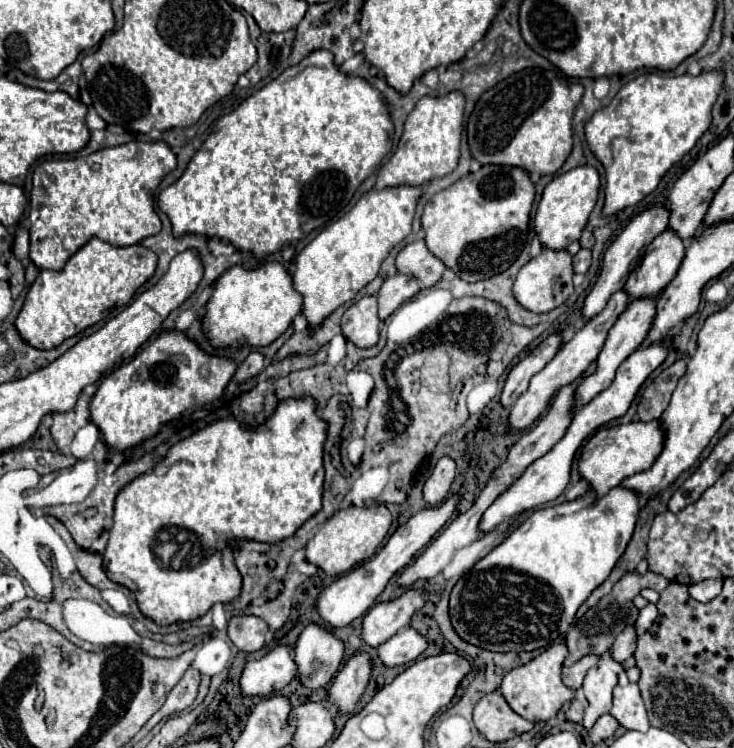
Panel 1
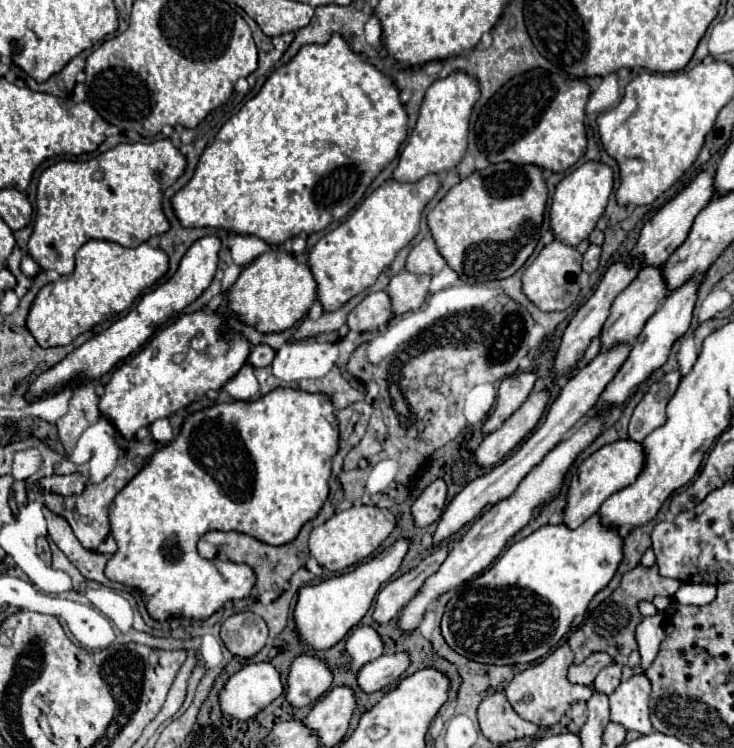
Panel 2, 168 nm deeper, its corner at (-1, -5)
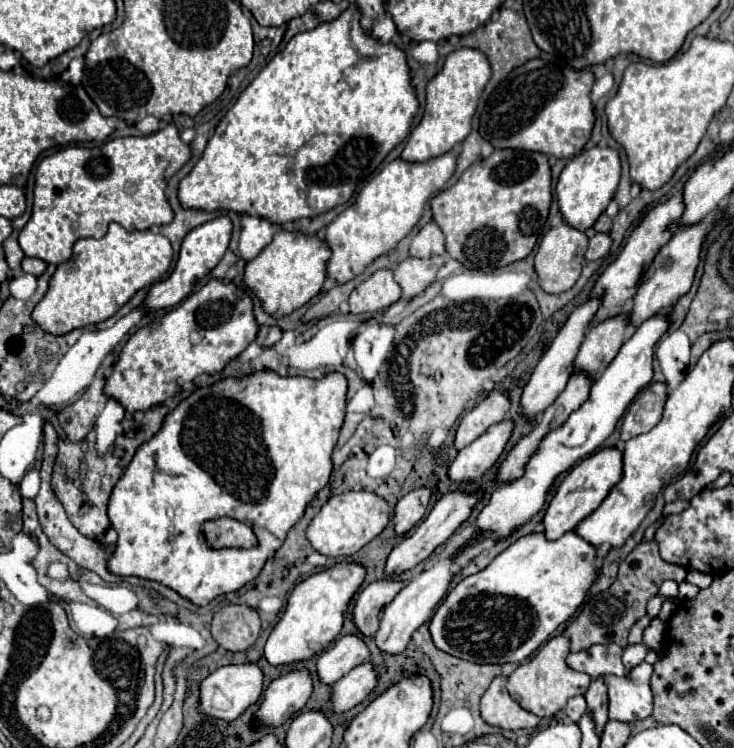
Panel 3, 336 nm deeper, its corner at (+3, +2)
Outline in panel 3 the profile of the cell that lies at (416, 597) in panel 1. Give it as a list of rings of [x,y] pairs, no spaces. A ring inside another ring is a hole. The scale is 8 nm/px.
[[[357,634],[341,636],[333,642],[333,646],[323,652],[317,660],[319,680],[325,684],[335,684],[341,676],[345,676],[351,668],[369,660],[369,646]]]

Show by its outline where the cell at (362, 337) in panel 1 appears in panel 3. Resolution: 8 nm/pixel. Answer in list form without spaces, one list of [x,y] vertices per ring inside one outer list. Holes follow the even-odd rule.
[[[377,270],[369,280],[361,282],[349,296],[351,314],[385,310],[401,298],[401,288],[393,280],[391,270]]]

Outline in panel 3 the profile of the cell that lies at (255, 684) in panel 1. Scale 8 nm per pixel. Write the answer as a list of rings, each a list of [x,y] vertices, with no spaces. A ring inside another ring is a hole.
[[[257,664],[223,666],[201,682],[201,712],[231,722],[239,718],[251,704],[255,704],[261,698],[261,694],[263,694],[263,672]]]

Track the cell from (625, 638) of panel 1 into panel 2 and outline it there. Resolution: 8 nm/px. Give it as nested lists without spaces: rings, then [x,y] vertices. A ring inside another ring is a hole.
[[[615,663],[615,665],[605,667],[605,669],[597,675],[597,679],[595,679],[595,683],[593,683],[595,691],[597,691],[597,693],[603,693],[603,695],[611,695],[611,693],[617,689],[619,681],[621,681],[621,667],[623,667],[621,663]]]

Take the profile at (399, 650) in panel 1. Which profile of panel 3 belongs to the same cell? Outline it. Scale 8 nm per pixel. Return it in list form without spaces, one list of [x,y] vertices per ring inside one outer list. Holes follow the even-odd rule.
[[[371,662],[355,666],[349,674],[333,684],[333,710],[347,712],[349,708],[363,702],[379,682],[379,674]]]

